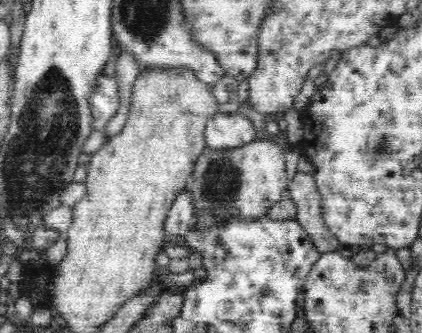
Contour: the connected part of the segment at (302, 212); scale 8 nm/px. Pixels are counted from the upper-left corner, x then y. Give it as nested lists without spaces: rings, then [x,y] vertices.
[[[296,172],[287,183],[287,198],[296,204],[296,221],[306,235],[316,244],[320,253],[339,251],[342,247],[335,235],[329,230],[322,213],[320,192],[312,174]]]

